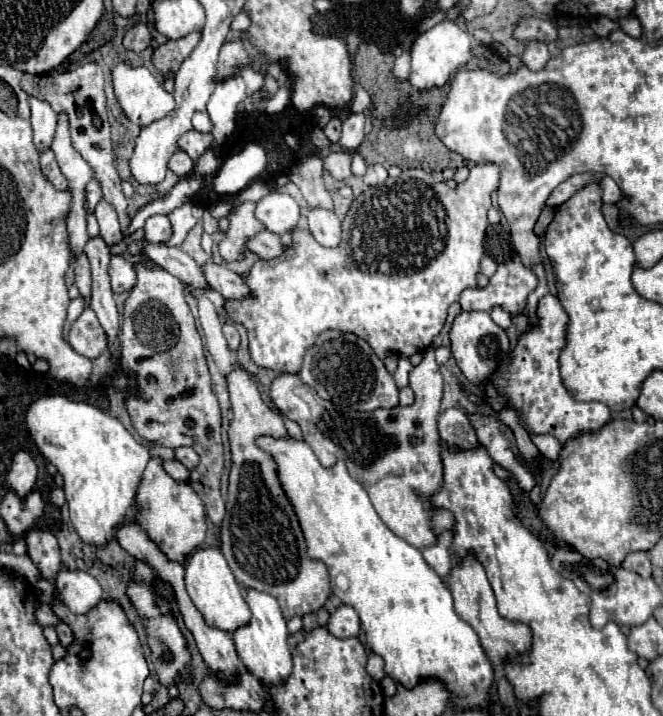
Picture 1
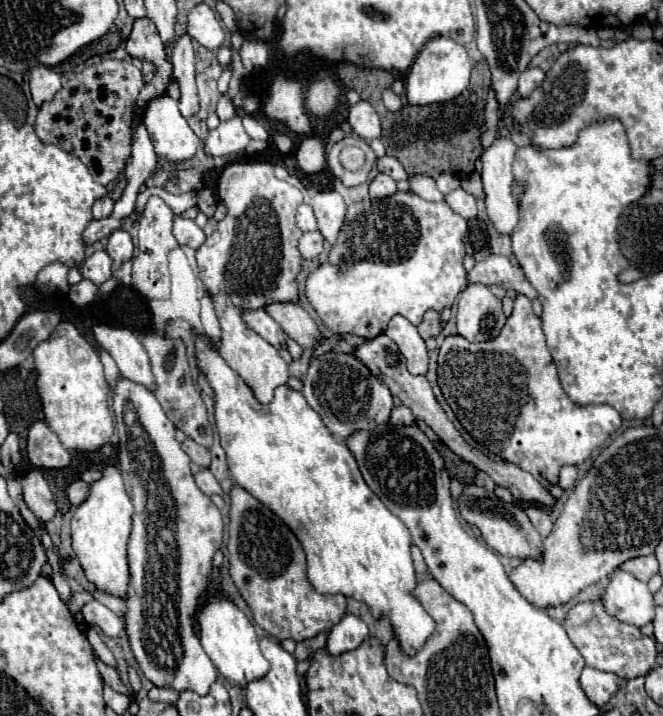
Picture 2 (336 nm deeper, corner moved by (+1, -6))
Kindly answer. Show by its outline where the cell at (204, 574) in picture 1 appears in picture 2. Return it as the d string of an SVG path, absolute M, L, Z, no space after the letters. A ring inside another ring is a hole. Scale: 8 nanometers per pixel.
M215 593L213 597L209 597L199 609L197 623L199 623L199 637L205 653L229 683L237 687L245 687L249 681L259 679L269 671L269 663L259 649L259 637L251 621L227 595Z

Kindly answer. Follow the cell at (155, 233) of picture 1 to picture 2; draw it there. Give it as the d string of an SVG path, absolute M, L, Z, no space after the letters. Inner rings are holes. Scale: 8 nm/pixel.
M177 217L173 223L173 237L179 245L189 245L191 249L199 249L199 245L205 241L203 231L195 225L193 219L181 219Z

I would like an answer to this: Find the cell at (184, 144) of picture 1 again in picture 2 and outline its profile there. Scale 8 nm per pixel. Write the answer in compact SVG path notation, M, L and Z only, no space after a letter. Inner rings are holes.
M235 115L231 121L225 121L217 129L209 131L203 143L205 143L205 155L223 157L231 153L241 153L249 143L249 135L241 125L241 117Z

